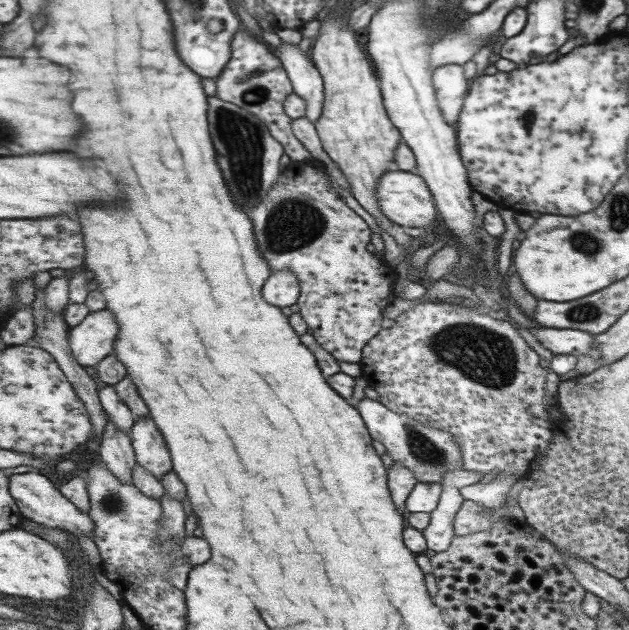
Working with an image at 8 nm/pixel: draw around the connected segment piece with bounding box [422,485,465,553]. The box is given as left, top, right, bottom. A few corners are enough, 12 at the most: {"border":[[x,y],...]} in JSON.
{"border":[[443,485],[429,525],[428,550],[444,552],[455,537],[454,519],[465,500]]}

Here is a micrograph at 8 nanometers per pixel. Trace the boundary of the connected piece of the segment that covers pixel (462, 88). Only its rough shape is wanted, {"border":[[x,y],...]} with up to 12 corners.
{"border":[[445,64],[433,71],[441,111],[456,123],[468,94],[465,68]]}

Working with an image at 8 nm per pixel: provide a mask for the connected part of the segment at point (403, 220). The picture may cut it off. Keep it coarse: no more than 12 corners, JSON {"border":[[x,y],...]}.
{"border":[[400,168],[381,177],[381,214],[424,228],[438,214],[424,178]]}

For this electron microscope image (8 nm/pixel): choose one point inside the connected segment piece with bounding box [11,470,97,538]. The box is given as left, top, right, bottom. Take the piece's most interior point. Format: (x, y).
(40, 500)

